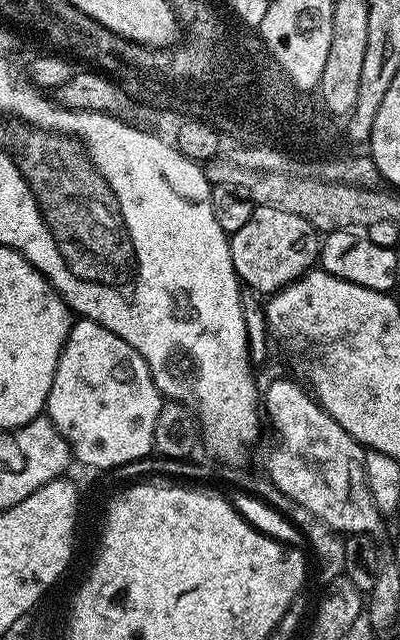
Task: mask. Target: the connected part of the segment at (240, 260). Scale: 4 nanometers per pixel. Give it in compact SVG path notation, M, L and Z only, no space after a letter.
M254 206L251 221L233 234L229 248L238 280L258 296L268 297L314 270L319 259L319 232L303 217L295 217L295 213Z

